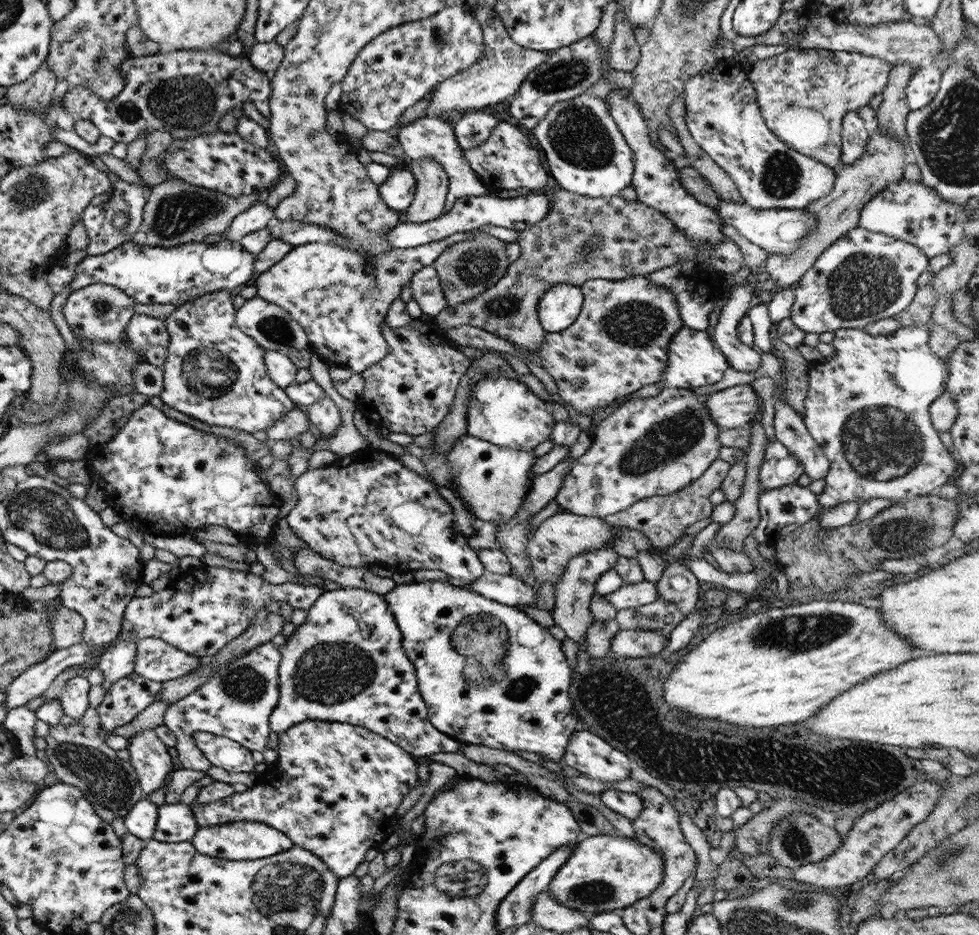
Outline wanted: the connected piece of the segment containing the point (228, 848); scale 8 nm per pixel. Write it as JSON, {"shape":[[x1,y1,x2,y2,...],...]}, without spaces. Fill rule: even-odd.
{"shape":[[237,821,215,826,198,827,190,843,198,853,227,861,243,861,267,858,292,847,292,842,282,832,262,822]]}

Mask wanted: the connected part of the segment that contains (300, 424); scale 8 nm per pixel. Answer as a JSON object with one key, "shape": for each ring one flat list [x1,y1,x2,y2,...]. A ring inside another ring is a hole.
{"shape":[[294,406,287,414,284,414,279,420,275,420,271,426,268,426,265,434,269,438,269,442,274,440,289,440,297,443,299,435,307,431,313,432,306,414]]}

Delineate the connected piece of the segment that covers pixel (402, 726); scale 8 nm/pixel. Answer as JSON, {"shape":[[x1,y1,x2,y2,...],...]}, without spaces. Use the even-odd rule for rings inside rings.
{"shape":[[341,587,338,590,329,590,323,592,311,607,307,609,307,618,301,626,295,628,295,632,286,638,285,644,278,647,280,654,280,662,278,666,278,701,275,708,268,717,269,729,275,734,281,734,291,728,291,726,299,724,299,722,319,721,319,722,339,722,341,724,349,724,368,729,372,733,378,734,386,738,389,742,400,746,405,752,412,757,427,757,428,754,437,752,455,753,459,750,462,743,451,740,447,735,438,732,429,723,427,719,427,708,419,691,417,690,416,674,411,662,404,654,401,645,401,633,397,629,395,622,387,608,387,604,383,602,383,595,373,594,367,590,361,590,354,587]]}

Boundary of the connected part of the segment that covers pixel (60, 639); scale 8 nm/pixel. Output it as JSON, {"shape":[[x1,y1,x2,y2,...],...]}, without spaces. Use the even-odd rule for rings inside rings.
{"shape":[[60,606,53,616,51,626,53,646,57,649,65,649,81,643,83,626,83,618,79,614]]}

